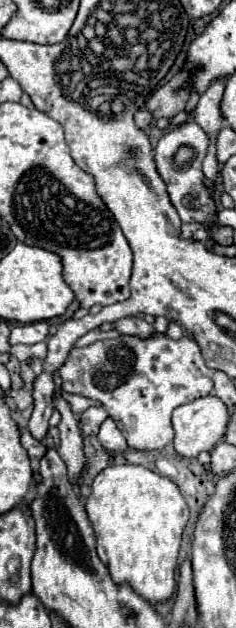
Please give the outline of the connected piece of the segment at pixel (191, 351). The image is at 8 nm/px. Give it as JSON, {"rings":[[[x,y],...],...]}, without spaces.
{"rings":[[[161,333],[147,339],[119,335],[81,349],[71,349],[59,369],[59,377],[63,391],[99,401],[127,439],[127,445],[139,451],[161,449],[171,443],[173,409],[213,391],[211,369],[205,365],[197,341],[191,337],[175,341]]]}

